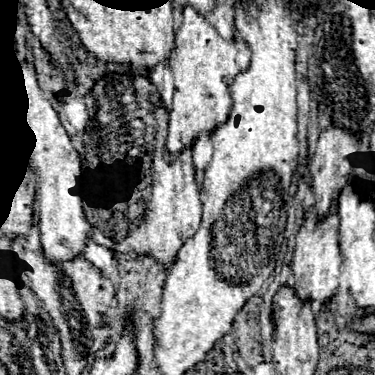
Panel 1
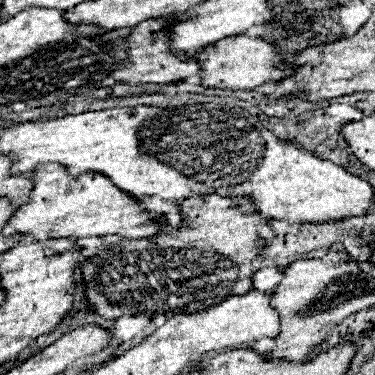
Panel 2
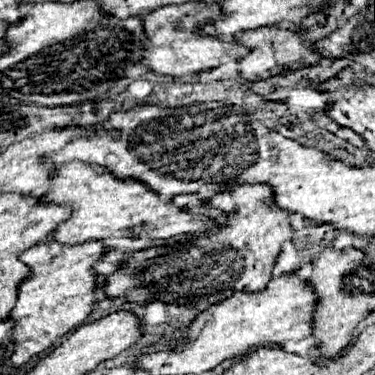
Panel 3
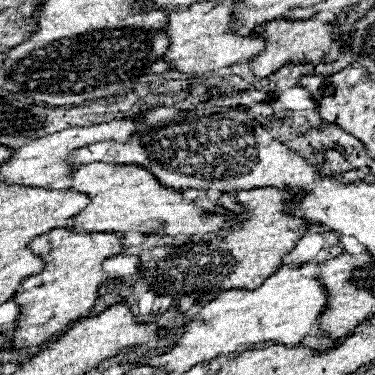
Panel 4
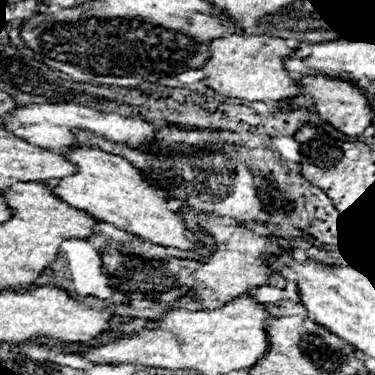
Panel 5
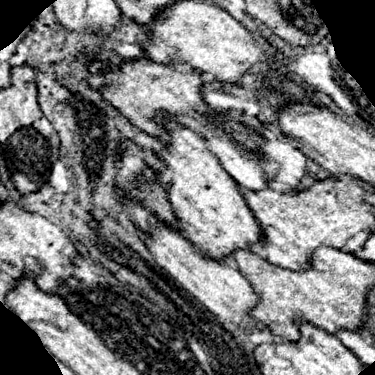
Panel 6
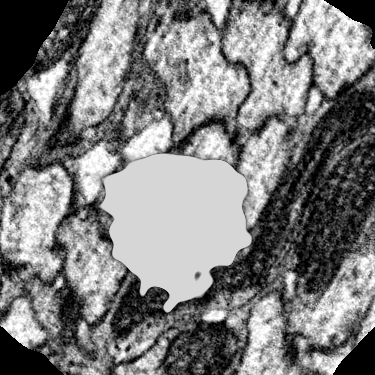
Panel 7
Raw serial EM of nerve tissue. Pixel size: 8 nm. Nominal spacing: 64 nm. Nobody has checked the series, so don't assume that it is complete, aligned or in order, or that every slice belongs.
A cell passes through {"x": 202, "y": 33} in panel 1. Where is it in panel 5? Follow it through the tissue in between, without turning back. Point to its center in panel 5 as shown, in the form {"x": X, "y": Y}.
{"x": 108, "y": 189}

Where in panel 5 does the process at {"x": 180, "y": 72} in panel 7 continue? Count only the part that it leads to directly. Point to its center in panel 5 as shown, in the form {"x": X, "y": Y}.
{"x": 17, "y": 253}

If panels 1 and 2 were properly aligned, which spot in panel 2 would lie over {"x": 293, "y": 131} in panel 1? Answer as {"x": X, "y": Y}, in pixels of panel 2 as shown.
{"x": 107, "y": 113}

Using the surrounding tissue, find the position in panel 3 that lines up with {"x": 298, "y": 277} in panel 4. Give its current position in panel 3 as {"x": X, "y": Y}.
{"x": 301, "y": 275}

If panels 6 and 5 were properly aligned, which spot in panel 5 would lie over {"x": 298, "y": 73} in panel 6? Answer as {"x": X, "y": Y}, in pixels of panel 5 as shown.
{"x": 132, "y": 358}

